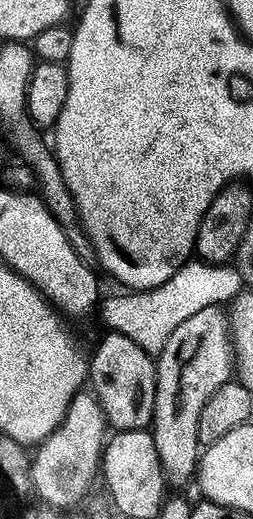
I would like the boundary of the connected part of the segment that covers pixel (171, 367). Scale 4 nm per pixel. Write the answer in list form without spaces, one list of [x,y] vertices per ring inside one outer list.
[[[210,306],[199,310],[194,316],[182,322],[174,333],[170,334],[165,347],[155,356],[157,371],[157,393],[154,397],[154,409],[150,430],[154,437],[154,449],[158,449],[158,461],[164,470],[165,480],[173,488],[184,489],[188,482],[193,482],[198,471],[202,454],[202,445],[198,441],[198,417],[202,417],[202,405],[222,385],[226,385],[234,375],[234,352],[230,319],[223,306]]]

